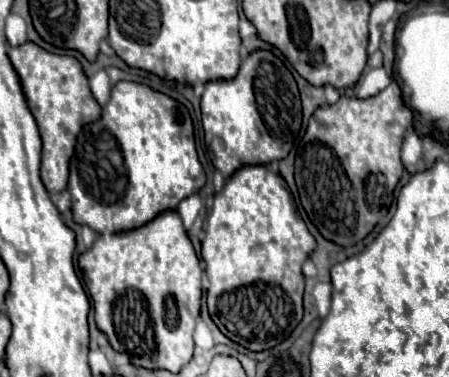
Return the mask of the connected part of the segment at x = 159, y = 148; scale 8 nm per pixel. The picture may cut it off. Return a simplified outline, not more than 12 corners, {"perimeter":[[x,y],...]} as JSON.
{"perimeter":[[119,82],[71,158],[73,218],[145,226],[205,186],[185,106]]}

